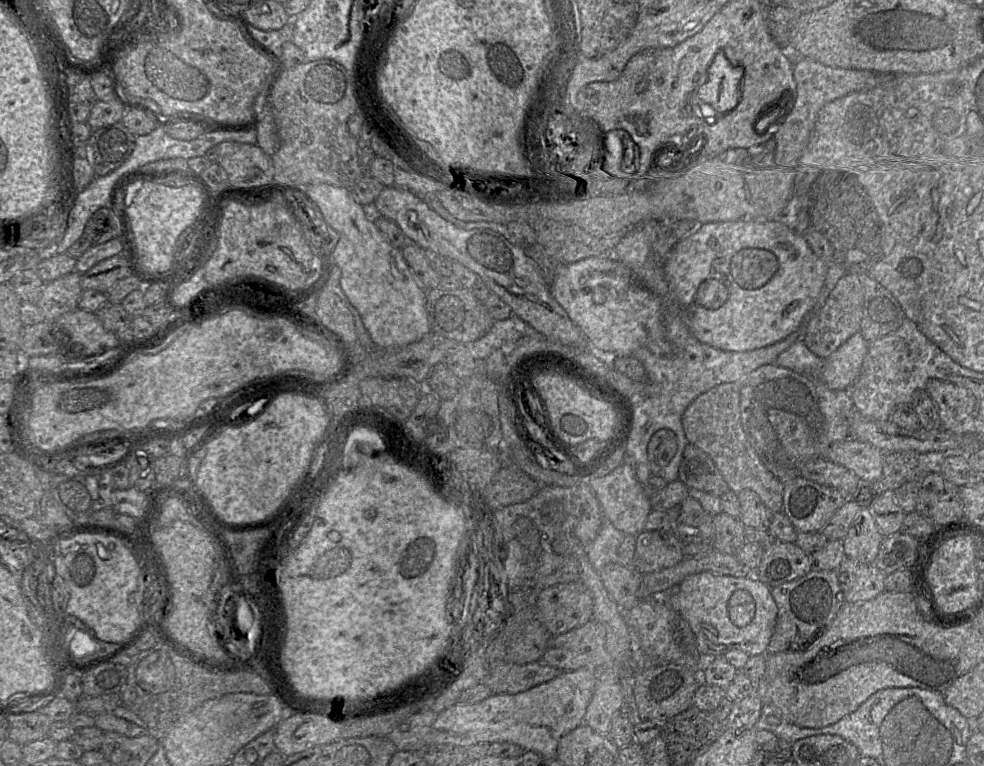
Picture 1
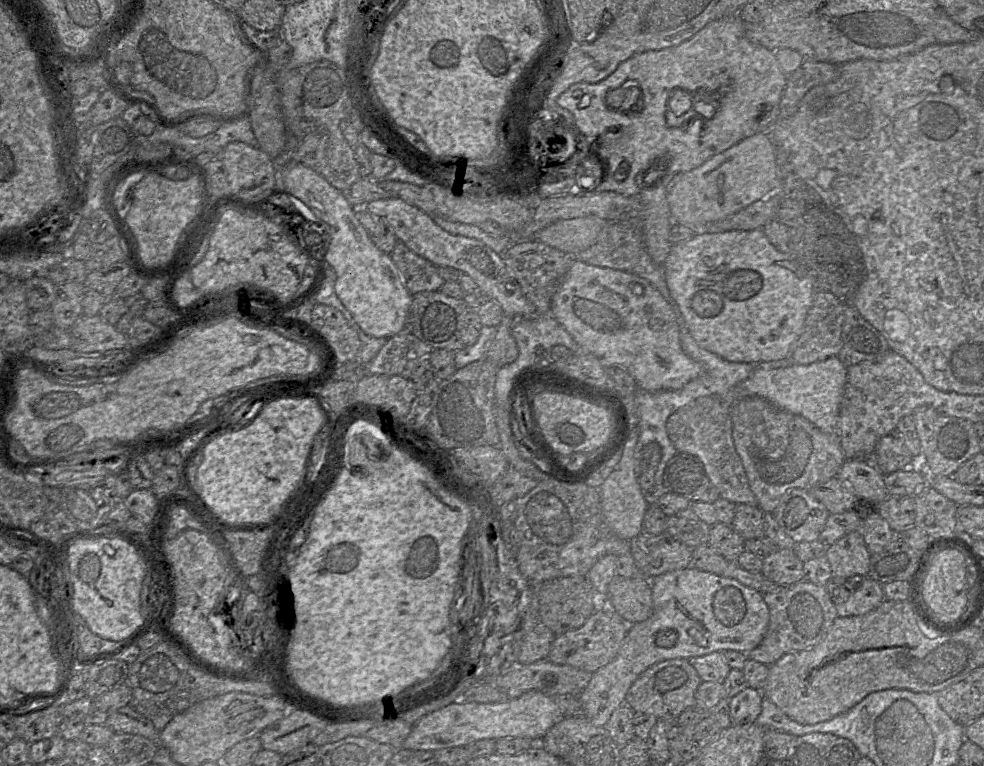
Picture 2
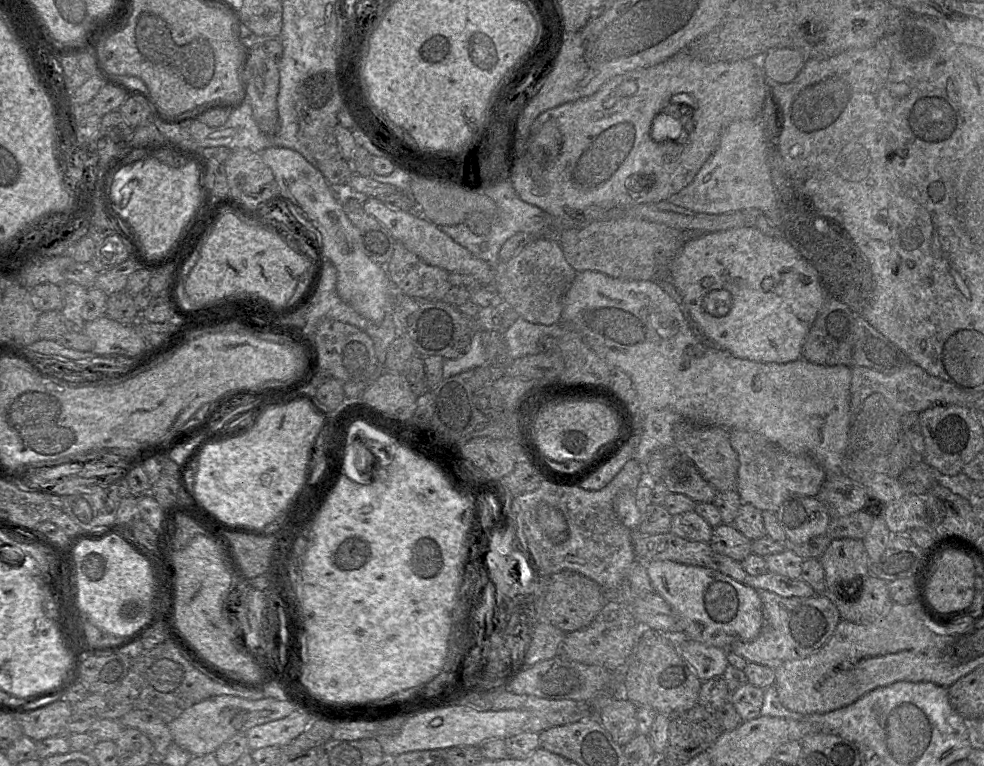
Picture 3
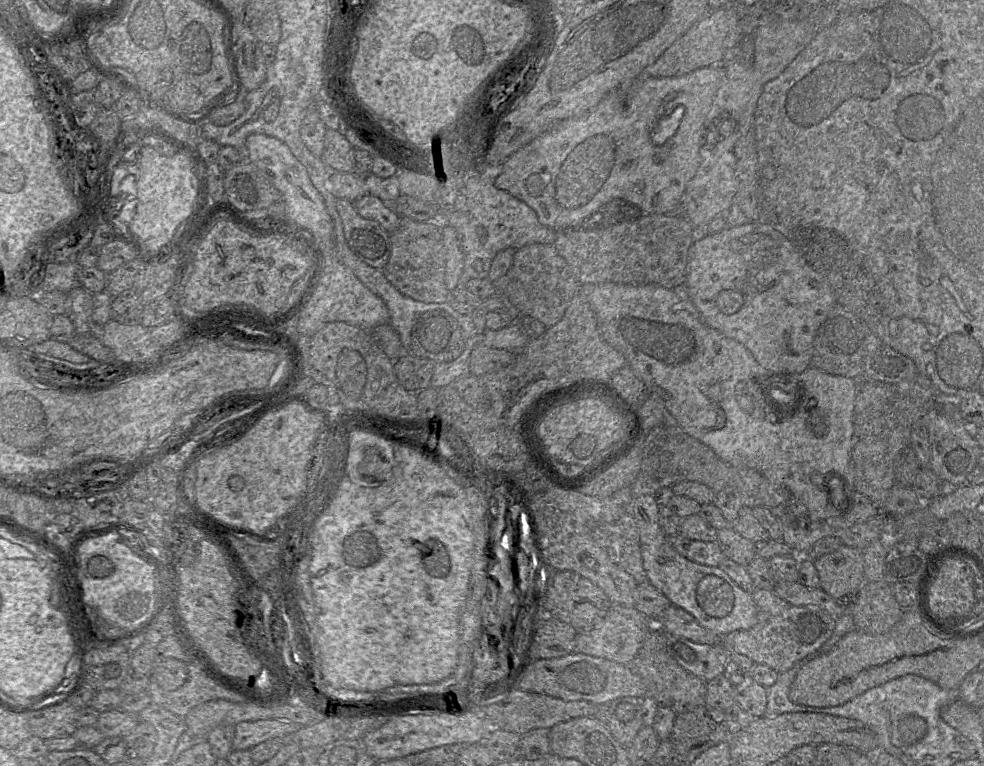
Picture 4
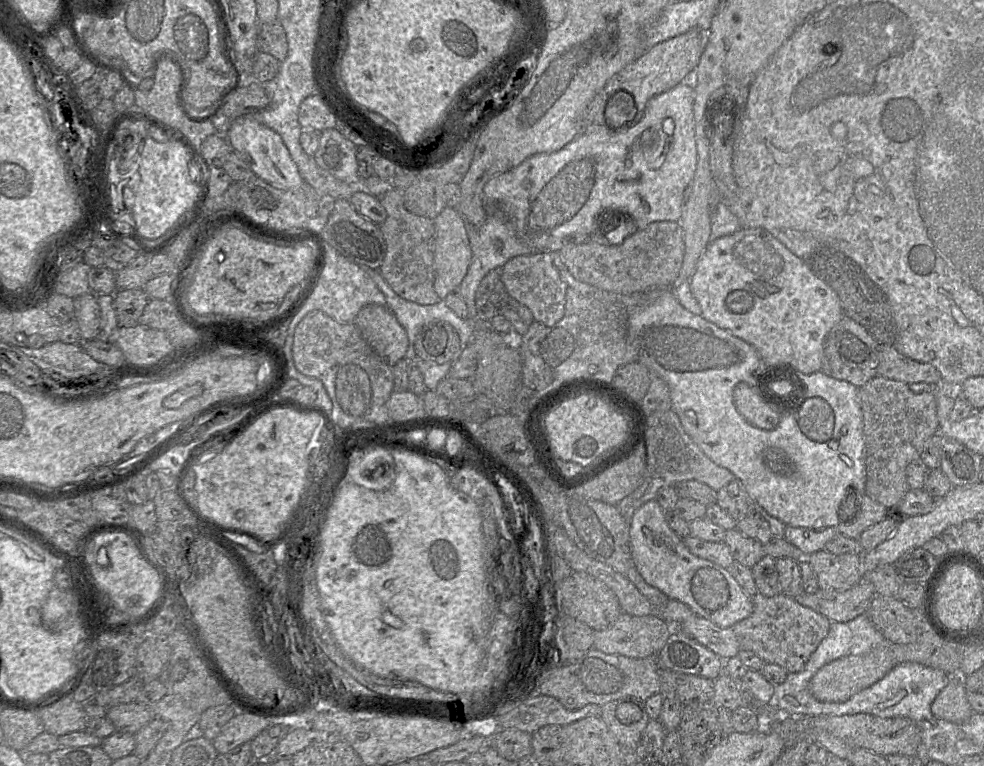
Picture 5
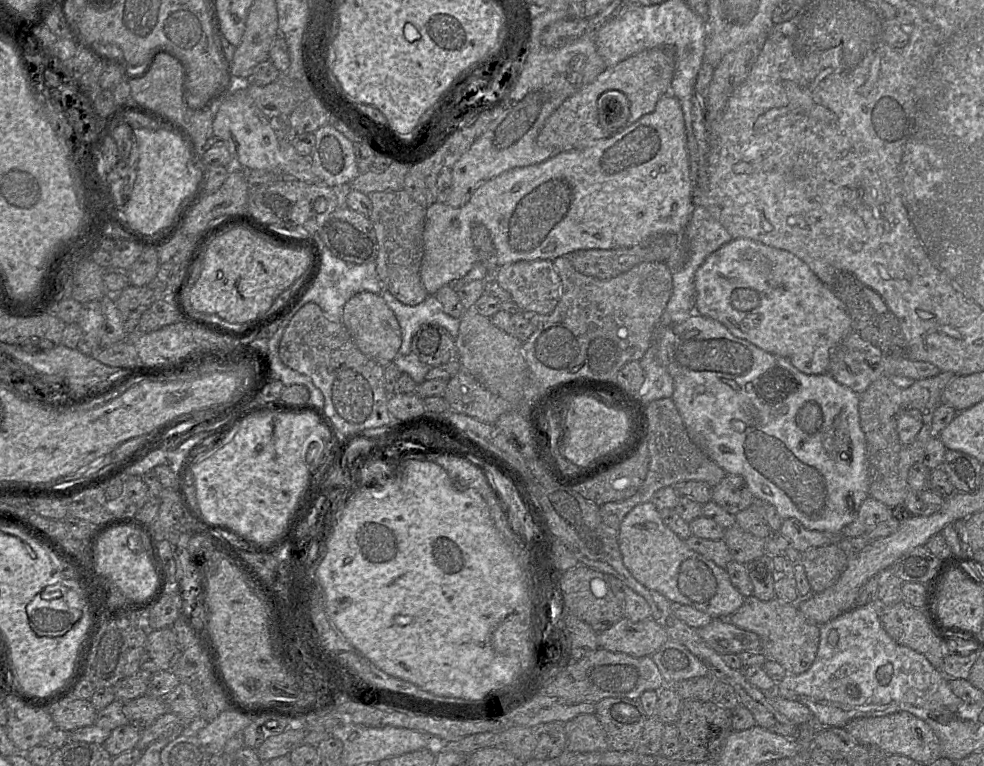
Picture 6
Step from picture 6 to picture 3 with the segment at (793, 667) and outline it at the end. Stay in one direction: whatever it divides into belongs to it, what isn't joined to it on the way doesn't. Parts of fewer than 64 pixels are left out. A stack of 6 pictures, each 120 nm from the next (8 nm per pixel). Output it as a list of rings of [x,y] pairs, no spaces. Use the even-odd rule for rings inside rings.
[[[769,591],[758,592],[763,612],[759,635],[752,641],[734,642],[728,649],[750,663],[776,669],[786,661],[803,659],[822,648],[841,621],[839,610],[828,594],[786,598]]]

